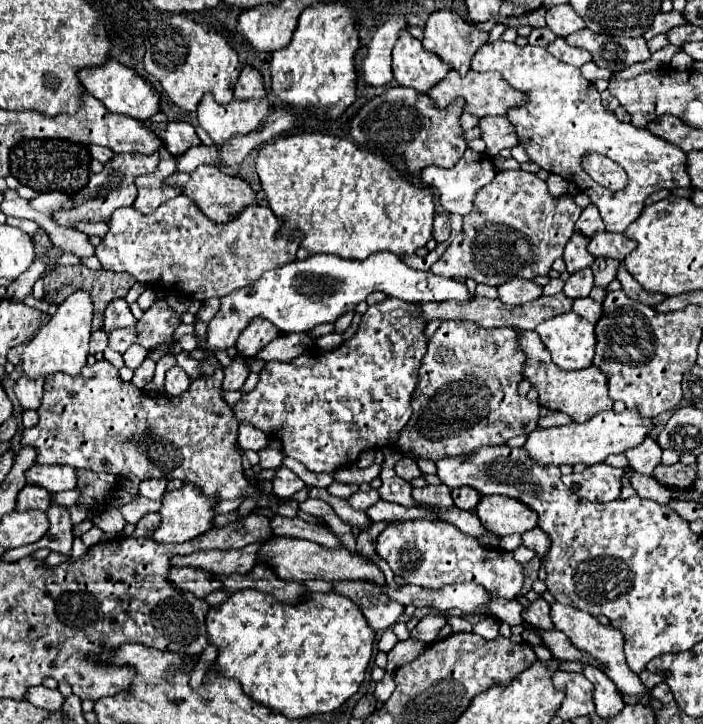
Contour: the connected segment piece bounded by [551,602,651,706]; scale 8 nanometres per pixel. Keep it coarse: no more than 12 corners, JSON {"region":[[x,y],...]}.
{"region":[[559,602],[551,622],[603,664],[623,694],[645,694],[623,654],[623,634]]}

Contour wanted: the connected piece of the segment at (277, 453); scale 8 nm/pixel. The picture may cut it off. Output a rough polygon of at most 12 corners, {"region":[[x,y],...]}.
{"region":[[263,448],[259,466],[277,470],[285,454],[279,448]]}

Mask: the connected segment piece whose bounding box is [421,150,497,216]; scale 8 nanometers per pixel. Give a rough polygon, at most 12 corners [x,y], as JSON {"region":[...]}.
{"region":[[467,150],[453,168],[425,168],[447,212],[465,216],[495,178],[491,156]]}

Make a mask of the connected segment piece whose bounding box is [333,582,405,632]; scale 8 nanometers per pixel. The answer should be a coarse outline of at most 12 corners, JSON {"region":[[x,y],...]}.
{"region":[[333,582],[373,630],[397,624],[403,604],[367,582]]}

